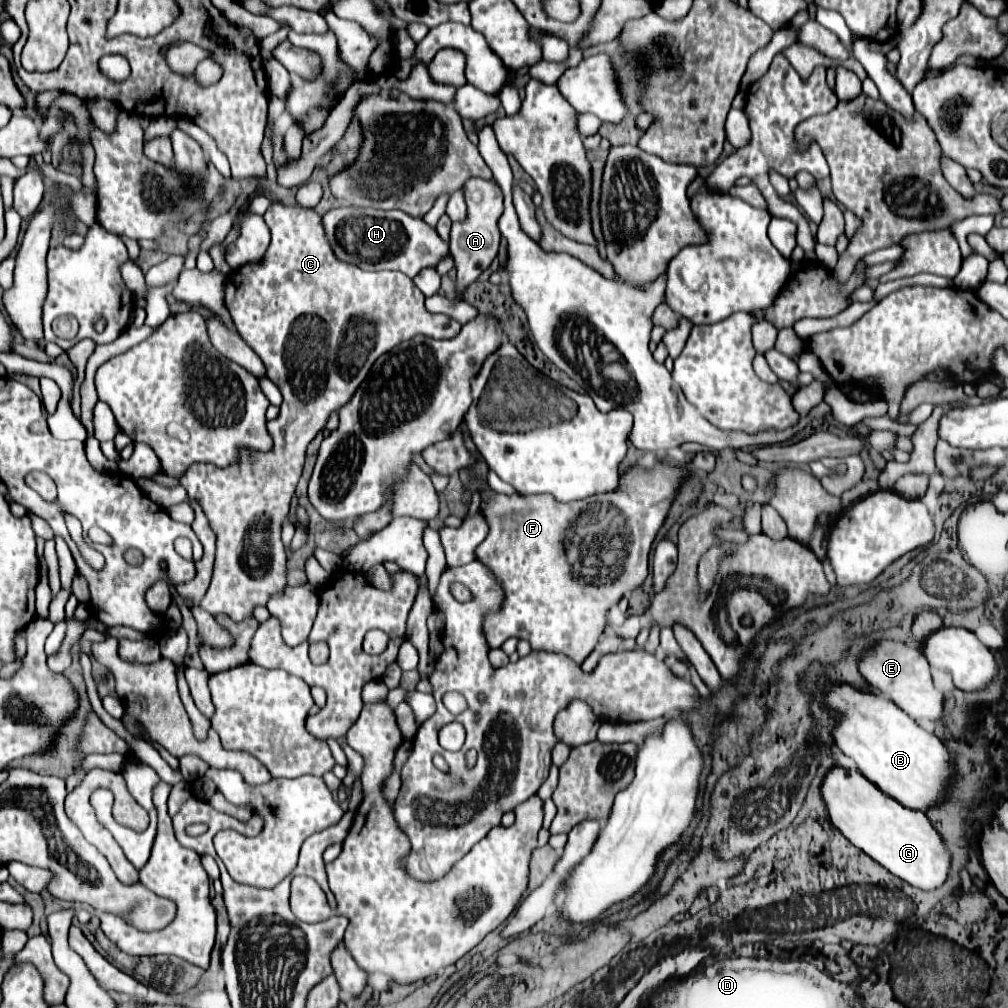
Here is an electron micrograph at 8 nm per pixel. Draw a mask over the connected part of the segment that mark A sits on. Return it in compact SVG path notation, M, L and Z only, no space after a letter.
M470 179L466 183L466 219L452 223L452 235L450 235L450 251L456 259L458 269L458 291L462 287L468 287L472 281L478 279L478 275L494 261L500 247L500 231L498 231L498 219L502 215L502 191L494 181L484 179Z

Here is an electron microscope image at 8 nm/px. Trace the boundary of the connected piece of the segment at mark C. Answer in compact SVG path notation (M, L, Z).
M281 203L281 206L270 207L263 218L272 231L270 247L256 263L230 271L226 277L226 309L230 311L238 333L264 361L268 379L278 385L284 397L280 417L268 421L274 449L268 453L246 451L246 455L242 455L242 463L226 469L218 469L210 463L194 463L180 479L190 499L202 505L218 537L214 577L206 597L202 599L202 609L210 615L230 615L236 623L252 617L254 607L266 605L270 597L282 595L286 589L286 547L280 541L280 527L288 517L290 501L302 475L308 443L326 427L330 415L338 413L340 407L352 399L354 391L366 379L372 363L380 355L414 335L450 339L460 331L460 323L444 315L432 315L424 309L424 295L414 287L410 277L398 271L370 273L338 261L330 243L326 243L322 217L314 209Z

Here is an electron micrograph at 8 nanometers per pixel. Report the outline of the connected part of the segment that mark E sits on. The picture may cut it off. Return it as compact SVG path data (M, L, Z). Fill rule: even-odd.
M882 641L876 653L868 653L860 661L860 673L868 683L882 689L902 711L916 721L940 721L944 719L944 695L932 685L930 665L914 645L902 645L894 641Z

